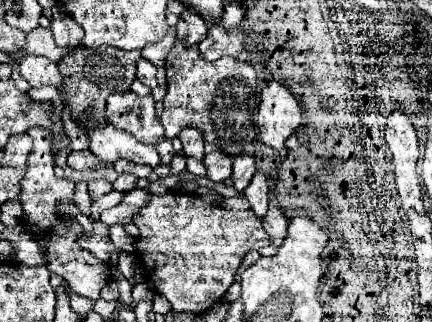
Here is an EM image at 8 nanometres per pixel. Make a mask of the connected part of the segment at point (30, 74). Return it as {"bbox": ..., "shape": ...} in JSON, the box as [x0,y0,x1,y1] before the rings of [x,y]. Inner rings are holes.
{"bbox":[17,56,61,86],"shape":[[[23,56],[19,60],[17,70],[31,86],[41,86],[41,84],[59,86],[61,82],[61,74],[57,66],[45,56]]]}

